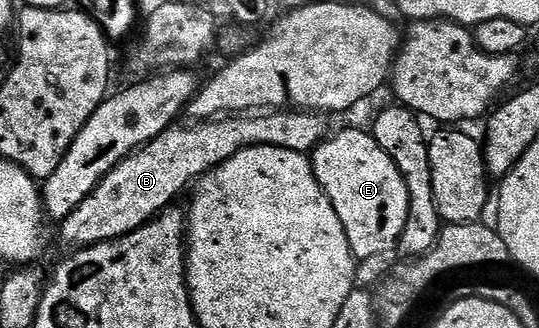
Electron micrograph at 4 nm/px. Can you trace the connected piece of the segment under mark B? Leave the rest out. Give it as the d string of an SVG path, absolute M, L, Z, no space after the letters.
M277 109L272 113L261 113L256 117L222 117L216 121L201 121L196 125L189 125L193 127L181 127L182 125L174 125L169 127L163 134L159 137L155 137L149 144L145 147L140 147L137 151L133 152L125 158L124 161L111 173L103 179L96 189L91 192L87 198L83 201L83 205L79 205L79 209L75 209L69 214L66 219L60 220L59 227L61 227L61 239L63 242L69 246L69 249L84 249L86 247L94 247L96 243L106 243L112 239L122 239L125 235L129 235L133 231L137 231L143 226L143 224L149 222L150 219L156 219L162 211L166 210L170 206L169 203L189 182L192 184L194 181L200 180L208 171L212 171L214 167L217 167L223 161L227 161L235 153L239 153L244 147L260 147L261 145L271 145L272 147L282 147L283 149L291 149L292 151L304 151L306 153L312 152L313 148L317 146L318 143L322 142L326 138L327 132L325 132L325 123L320 114L310 113L307 111L294 111L292 109Z

